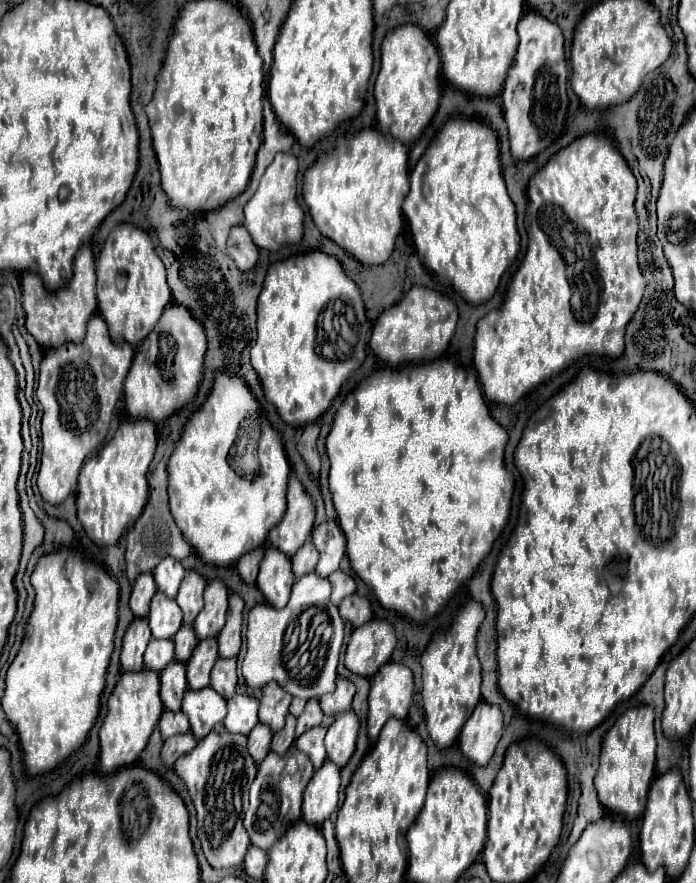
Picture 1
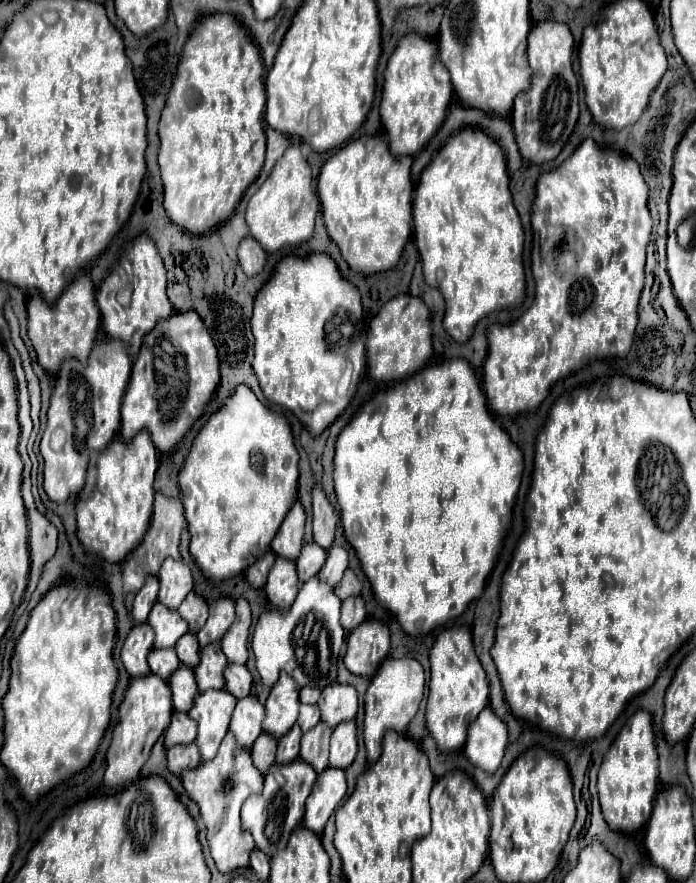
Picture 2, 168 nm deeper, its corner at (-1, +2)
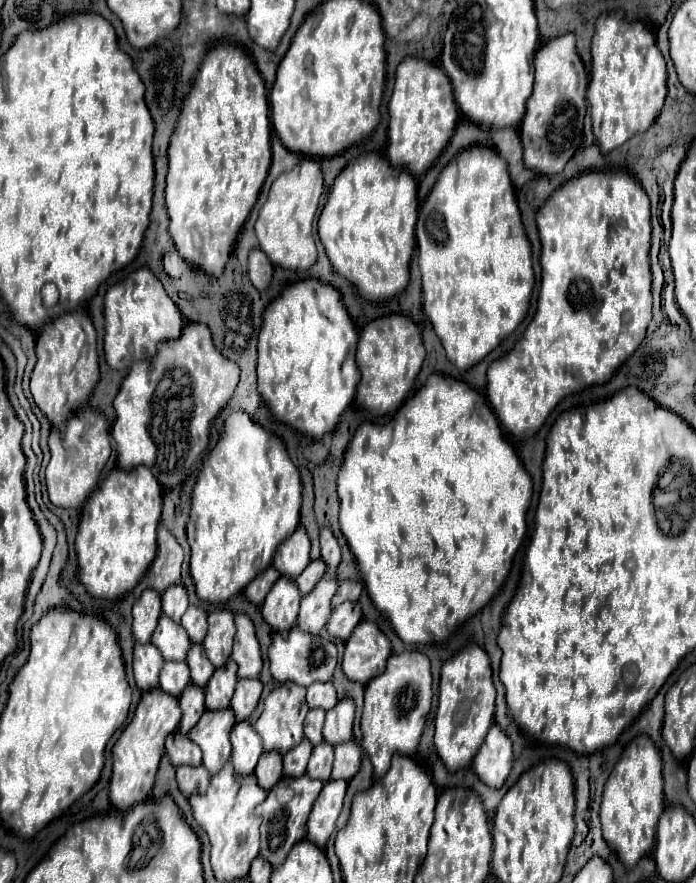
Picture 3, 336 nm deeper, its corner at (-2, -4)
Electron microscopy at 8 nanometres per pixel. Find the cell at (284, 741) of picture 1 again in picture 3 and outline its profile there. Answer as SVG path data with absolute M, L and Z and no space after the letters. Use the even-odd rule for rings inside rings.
M303 739L297 747L293 747L289 753L285 753L283 755L283 775L291 777L291 779L295 779L297 775L303 775L311 749L313 749L313 745L307 739Z

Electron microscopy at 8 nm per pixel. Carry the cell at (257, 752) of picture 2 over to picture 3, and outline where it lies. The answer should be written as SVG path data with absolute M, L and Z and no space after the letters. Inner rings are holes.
M277 751L271 753L263 753L257 767L255 767L255 777L261 789L271 791L283 777L283 769L281 769L283 757L277 755Z

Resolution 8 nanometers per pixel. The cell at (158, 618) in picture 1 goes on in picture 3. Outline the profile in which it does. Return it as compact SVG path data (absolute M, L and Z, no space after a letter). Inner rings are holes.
M161 615L161 619L159 619L159 625L153 633L151 643L161 651L165 661L185 661L187 651L191 647L191 639L189 639L187 631L165 615Z

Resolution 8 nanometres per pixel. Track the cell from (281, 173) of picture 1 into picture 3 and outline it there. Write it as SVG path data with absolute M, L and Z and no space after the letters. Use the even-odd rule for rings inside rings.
M303 157L291 171L279 175L269 191L269 199L255 223L259 247L267 253L273 265L299 271L309 269L317 261L317 247L313 239L313 219L323 193L323 177L315 159Z

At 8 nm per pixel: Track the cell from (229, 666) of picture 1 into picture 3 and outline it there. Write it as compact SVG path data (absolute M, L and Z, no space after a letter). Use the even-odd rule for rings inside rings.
M239 679L233 701L231 701L231 709L235 713L235 723L251 717L251 713L255 711L257 703L259 703L261 691L263 691L263 685L259 679Z

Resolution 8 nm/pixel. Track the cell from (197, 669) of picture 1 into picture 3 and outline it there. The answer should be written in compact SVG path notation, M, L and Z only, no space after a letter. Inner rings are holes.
M229 661L225 667L219 667L211 681L205 687L205 695L207 695L207 709L209 711L221 711L221 709L229 709L231 705L231 697L237 685L237 665L233 661Z

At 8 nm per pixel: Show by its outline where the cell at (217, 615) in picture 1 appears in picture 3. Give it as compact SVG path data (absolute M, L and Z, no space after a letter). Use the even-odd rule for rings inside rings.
M227 609L213 611L209 615L209 633L205 637L203 647L215 667L223 667L229 661L231 647L233 647L233 635L235 635L233 613Z

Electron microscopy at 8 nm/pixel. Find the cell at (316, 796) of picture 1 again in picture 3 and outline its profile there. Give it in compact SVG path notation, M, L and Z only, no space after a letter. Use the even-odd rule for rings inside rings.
M331 779L325 783L321 795L317 797L317 801L313 805L313 811L311 811L309 823L307 823L307 839L321 849L325 847L327 839L335 831L335 823L337 823L337 817L343 807L345 791L347 791L347 781Z

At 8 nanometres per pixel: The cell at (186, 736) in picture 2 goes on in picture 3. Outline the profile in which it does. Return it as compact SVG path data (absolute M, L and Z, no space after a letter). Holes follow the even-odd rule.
M181 733L169 735L165 749L175 767L177 765L193 765L193 767L201 765L201 749L187 735L181 735Z

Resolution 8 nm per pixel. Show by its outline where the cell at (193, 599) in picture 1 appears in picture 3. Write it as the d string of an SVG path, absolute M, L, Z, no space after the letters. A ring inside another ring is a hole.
M191 605L181 619L181 625L187 629L189 639L193 643L203 643L203 639L207 635L207 613L201 607Z

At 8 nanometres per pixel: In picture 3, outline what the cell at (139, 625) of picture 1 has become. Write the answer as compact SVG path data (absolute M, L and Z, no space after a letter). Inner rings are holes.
M137 643L133 651L133 673L137 687L141 691L151 691L159 687L159 673L165 659L153 643Z

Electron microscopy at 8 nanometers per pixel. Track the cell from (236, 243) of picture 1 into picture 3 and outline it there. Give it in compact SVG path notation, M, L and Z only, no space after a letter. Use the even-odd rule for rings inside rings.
M253 249L249 253L249 279L257 289L267 289L273 279L273 263L261 249Z

